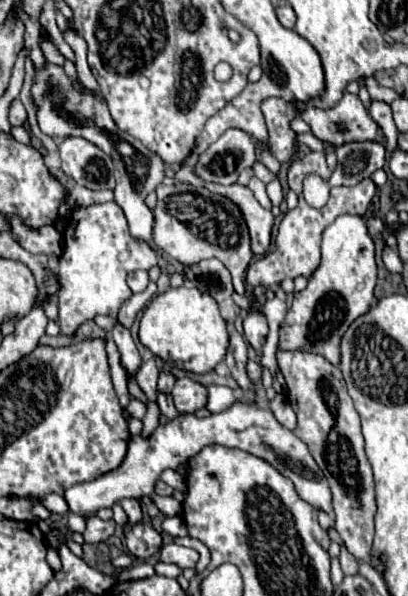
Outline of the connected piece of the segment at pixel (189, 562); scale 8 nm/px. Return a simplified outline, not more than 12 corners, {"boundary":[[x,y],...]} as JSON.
{"boundary":[[170,543],[160,551],[162,563],[196,567],[194,549]]}

